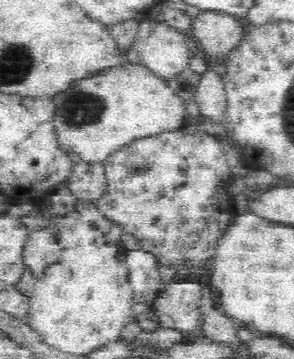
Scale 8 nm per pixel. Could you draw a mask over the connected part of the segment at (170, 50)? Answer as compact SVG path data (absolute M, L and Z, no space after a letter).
M152 23L146 40L138 46L140 62L156 76L172 80L188 68L192 54L186 46L188 35L162 23Z

